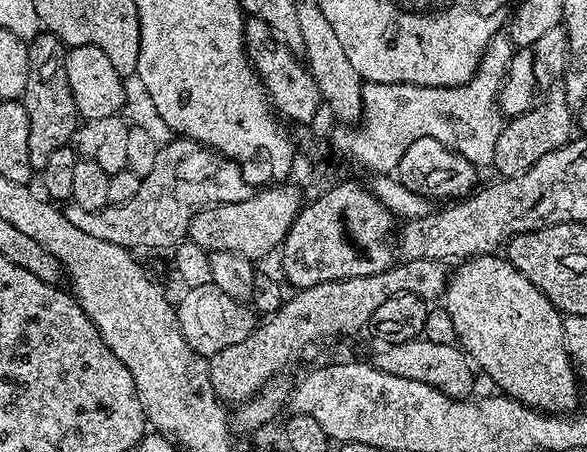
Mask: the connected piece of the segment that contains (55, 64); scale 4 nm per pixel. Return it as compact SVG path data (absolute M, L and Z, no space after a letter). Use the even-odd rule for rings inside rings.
M44 31L30 41L31 77L25 86L21 102L29 114L29 154L31 167L42 170L49 162L49 154L68 147L76 139L81 117L73 90L67 81L68 45L58 40L52 32Z

